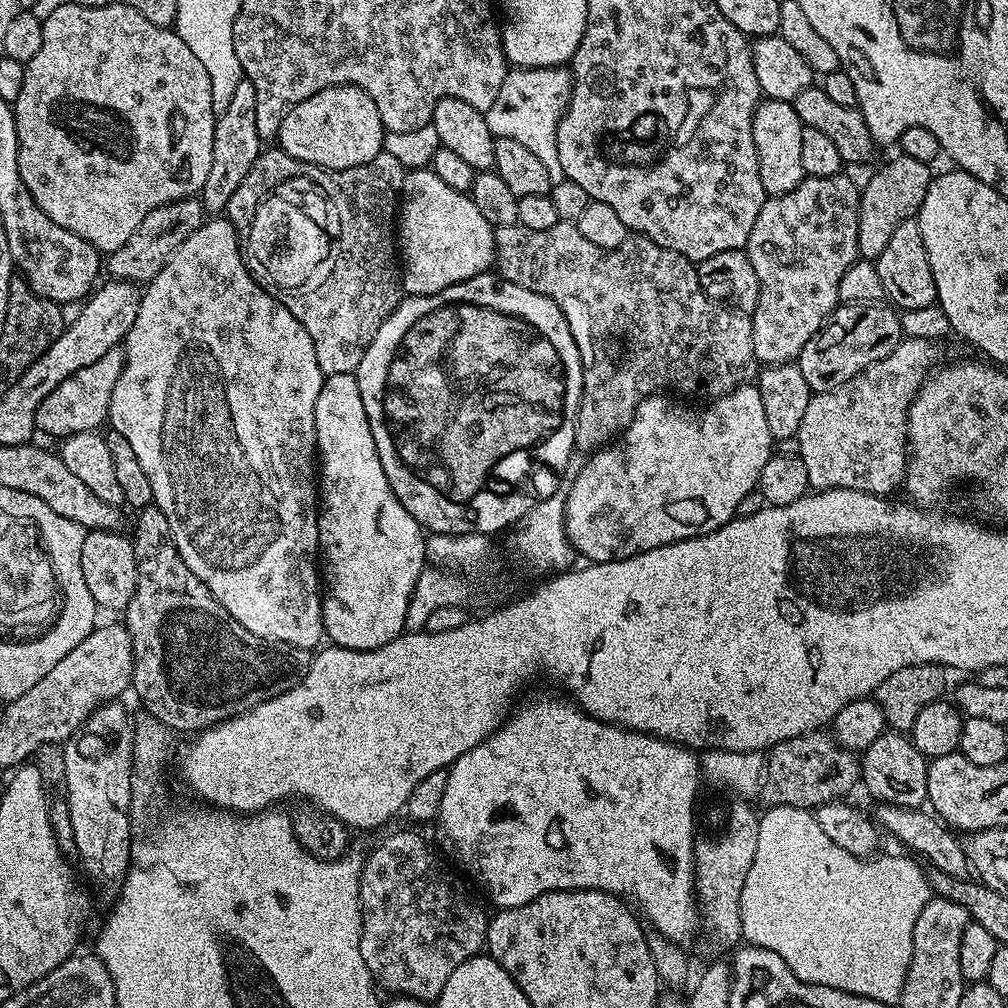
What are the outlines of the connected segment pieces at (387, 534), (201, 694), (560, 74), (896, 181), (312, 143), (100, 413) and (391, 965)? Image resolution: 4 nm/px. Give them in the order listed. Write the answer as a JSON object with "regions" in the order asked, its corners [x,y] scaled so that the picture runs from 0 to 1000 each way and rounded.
{"regions":[[[[350,370],[322,373],[319,387],[315,387],[315,399],[312,403],[312,423],[313,424],[313,447],[315,449],[315,484],[319,489],[316,497],[317,543],[319,560],[325,563],[323,567],[323,590],[321,596],[321,625],[324,634],[335,643],[350,643],[358,647],[368,643],[377,643],[385,639],[391,632],[402,626],[403,605],[409,592],[411,581],[417,572],[417,566],[423,563],[423,528],[410,512],[399,502],[399,498],[391,490],[387,478],[383,474],[383,466],[379,466],[379,458],[375,454],[375,446],[371,442],[371,431],[367,431],[367,419],[363,415],[363,403],[359,403],[359,391],[355,387],[355,379]]],[[[148,502],[138,505],[136,512],[139,513],[135,516],[135,532],[130,533],[130,538],[137,558],[137,577],[133,585],[133,593],[129,593],[126,603],[122,604],[121,618],[127,624],[127,628],[131,630],[133,665],[131,666],[129,683],[132,688],[135,686],[136,692],[143,697],[142,705],[146,709],[152,710],[157,716],[164,718],[172,727],[190,726],[189,728],[196,728],[203,722],[209,722],[211,718],[218,718],[222,714],[227,714],[229,710],[247,706],[252,700],[296,681],[296,677],[300,677],[300,673],[308,665],[311,648],[305,643],[288,641],[284,637],[272,637],[264,633],[256,633],[256,629],[248,629],[248,625],[244,625],[244,621],[240,621],[240,617],[233,615],[224,605],[224,601],[220,601],[216,597],[216,593],[212,593],[208,589],[208,585],[198,576],[196,569],[192,569],[192,565],[188,565],[185,562],[185,558],[181,558],[175,540],[170,534],[171,527],[169,526],[169,518],[165,518],[165,510],[161,510],[159,504]]],[[[563,66],[555,67],[513,67],[505,70],[498,81],[498,89],[490,104],[481,112],[483,124],[493,137],[510,137],[518,141],[542,165],[546,181],[550,184],[558,181],[560,170],[558,160],[554,158],[554,137],[552,130],[560,111],[563,108],[563,98],[567,96],[567,73]]],[[[889,153],[882,163],[875,164],[862,177],[861,184],[856,184],[851,216],[851,248],[856,257],[868,259],[875,248],[879,248],[879,240],[883,240],[887,228],[891,228],[895,220],[906,217],[912,211],[915,196],[919,196],[919,188],[926,174],[926,168],[922,164],[910,161],[908,157]]],[[[333,83],[304,97],[304,101],[296,101],[288,109],[278,126],[276,147],[300,161],[338,171],[340,167],[359,165],[370,159],[380,148],[382,134],[373,102],[358,87]]],[[[116,343],[105,347],[97,359],[77,367],[65,379],[54,383],[46,395],[42,395],[42,403],[36,408],[36,429],[45,429],[48,433],[63,435],[72,433],[78,429],[93,429],[102,422],[107,415],[109,403],[109,391],[113,391],[113,379],[123,366],[123,346]]],[[[393,825],[390,829],[383,830],[366,849],[363,849],[361,862],[357,864],[357,941],[359,942],[359,954],[363,954],[370,973],[382,985],[385,983],[385,986],[410,988],[412,992],[422,994],[433,993],[438,986],[438,978],[442,978],[442,970],[446,970],[446,966],[450,966],[450,962],[454,962],[454,958],[458,958],[458,954],[462,954],[467,948],[477,947],[484,932],[484,915],[485,910],[480,909],[475,895],[452,874],[451,867],[429,846],[428,839],[415,826]]]]}

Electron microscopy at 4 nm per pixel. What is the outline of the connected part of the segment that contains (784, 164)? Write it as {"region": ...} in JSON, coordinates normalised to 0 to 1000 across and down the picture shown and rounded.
{"region":[[[755,98],[746,114],[748,149],[752,149],[752,173],[762,194],[775,194],[798,179],[796,169],[797,121],[792,117],[784,99]]]}

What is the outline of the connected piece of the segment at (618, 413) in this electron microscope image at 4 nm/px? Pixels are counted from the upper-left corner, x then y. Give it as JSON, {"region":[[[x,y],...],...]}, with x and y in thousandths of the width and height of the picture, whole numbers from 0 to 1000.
{"region":[[[558,218],[550,224],[546,224],[546,228],[526,228],[522,224],[511,221],[506,224],[492,226],[491,231],[492,257],[490,262],[494,267],[495,273],[522,288],[530,288],[530,292],[538,292],[551,300],[558,308],[558,312],[565,323],[565,331],[575,348],[575,362],[579,366],[577,367],[575,402],[569,419],[569,438],[571,439],[570,447],[572,449],[586,450],[595,447],[597,444],[602,444],[604,440],[608,439],[615,430],[625,423],[629,407],[635,402],[635,398],[639,394],[655,391],[660,387],[667,391],[674,391],[679,395],[687,395],[683,393],[702,393],[698,395],[719,393],[721,389],[727,389],[735,380],[734,372],[737,371],[738,364],[744,359],[747,360],[748,335],[746,334],[745,313],[729,309],[703,296],[692,280],[690,262],[661,244],[653,244],[653,240],[649,240],[643,234],[627,232],[624,233],[621,240],[617,240],[617,244],[598,246],[597,244],[589,244],[589,240],[583,239],[577,233],[577,228],[573,228],[571,221],[565,218]]]}

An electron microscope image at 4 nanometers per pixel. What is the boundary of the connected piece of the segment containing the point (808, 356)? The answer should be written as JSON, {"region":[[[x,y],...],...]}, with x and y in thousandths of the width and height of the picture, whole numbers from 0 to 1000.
{"region":[[[877,300],[834,301],[813,329],[808,331],[808,335],[804,335],[804,339],[800,339],[795,347],[792,360],[796,375],[800,375],[800,383],[804,383],[807,390],[822,389],[835,383],[835,379],[847,375],[847,371],[859,367],[859,363],[879,355],[879,351],[883,351],[883,347],[887,347],[894,336],[893,310],[888,305]]]}

